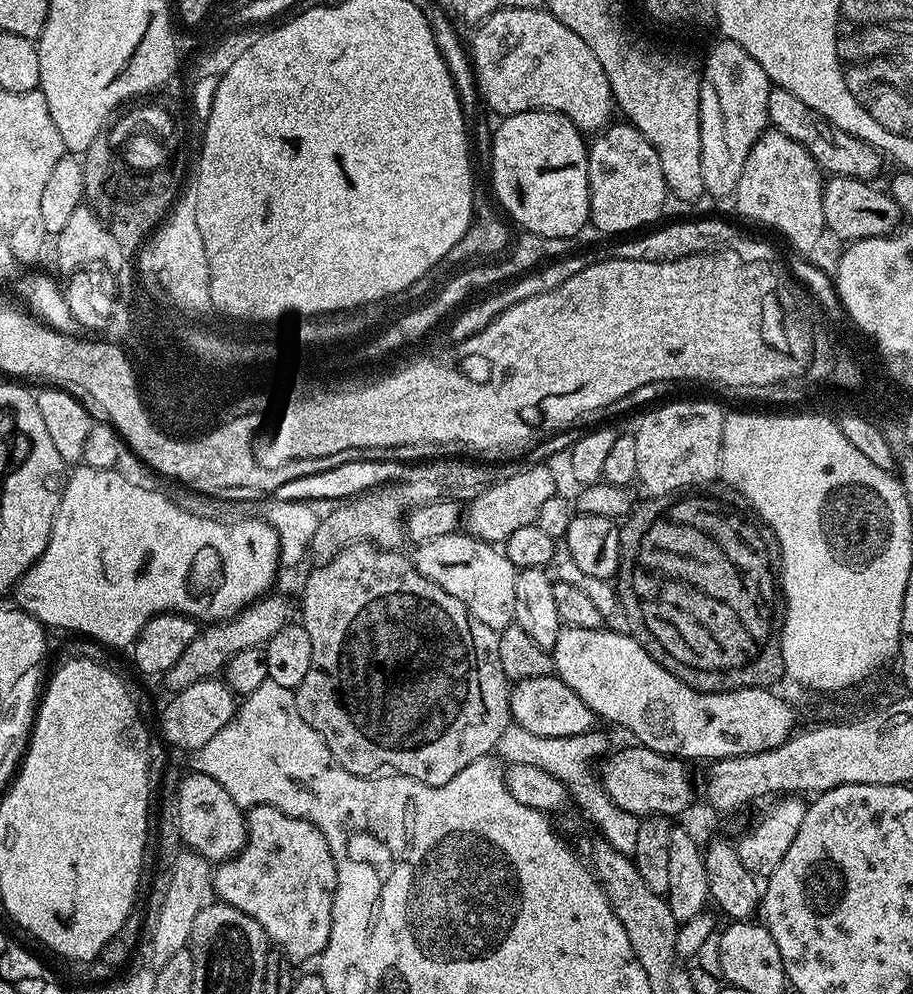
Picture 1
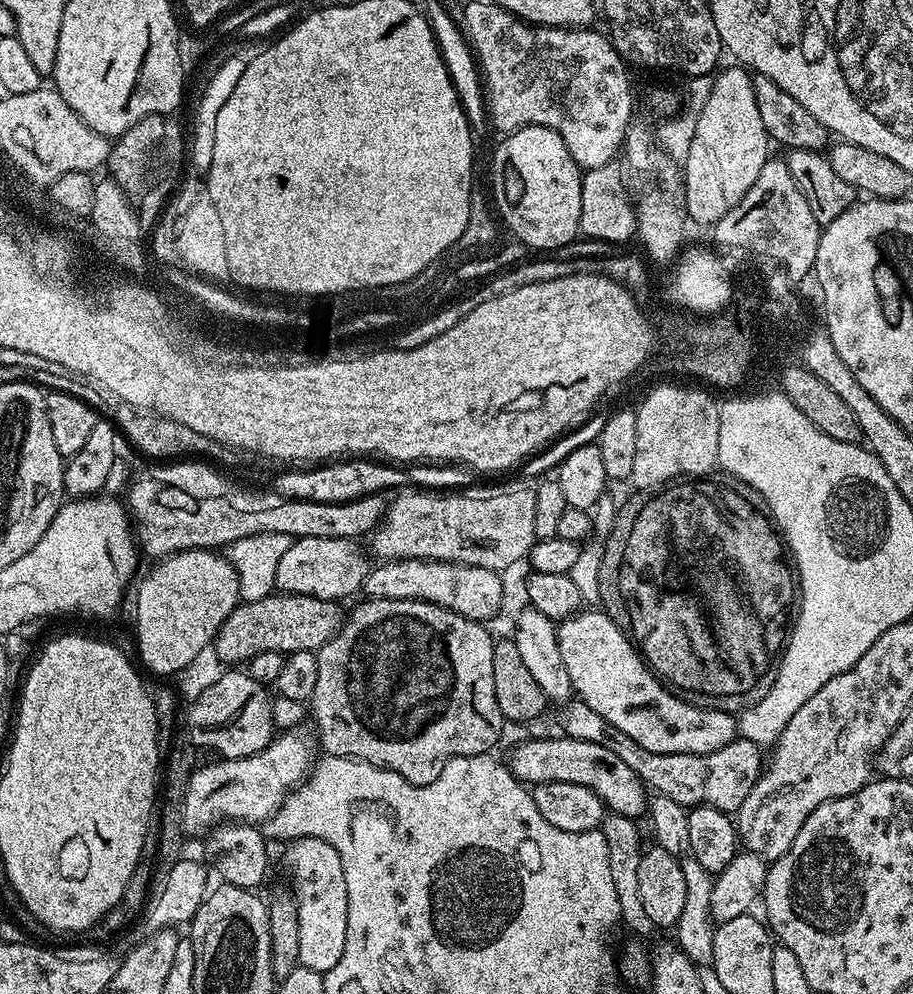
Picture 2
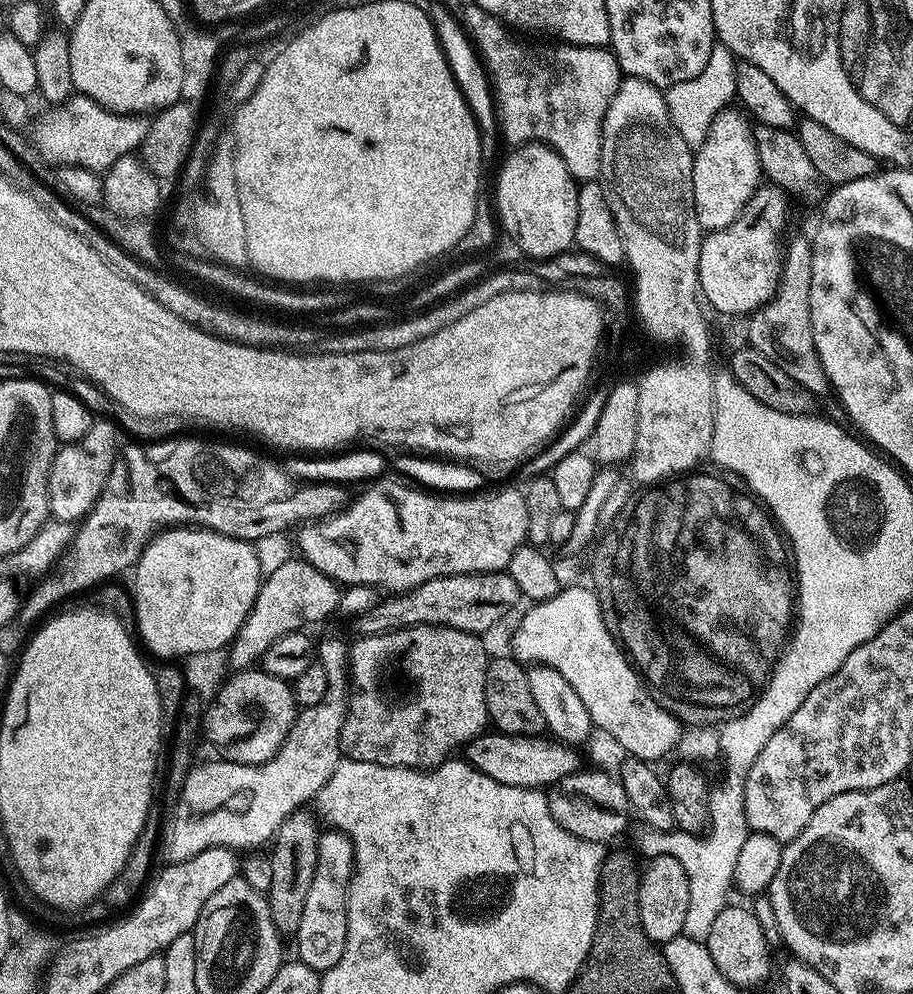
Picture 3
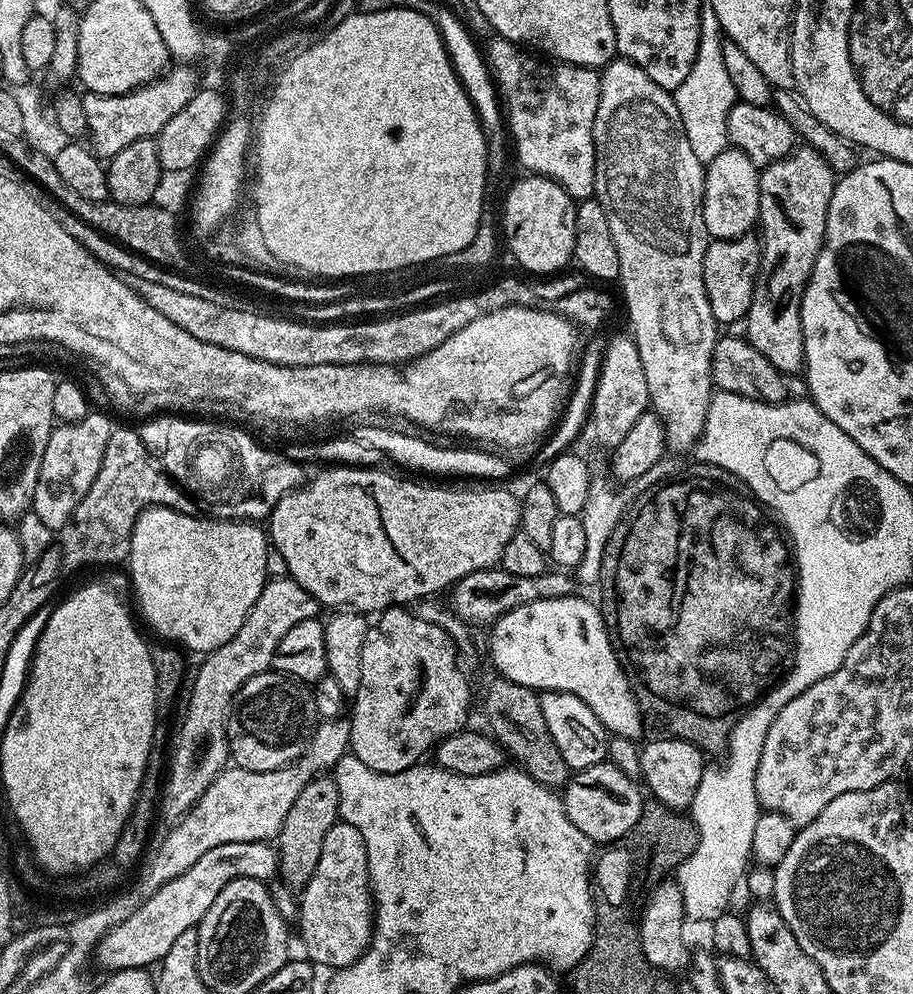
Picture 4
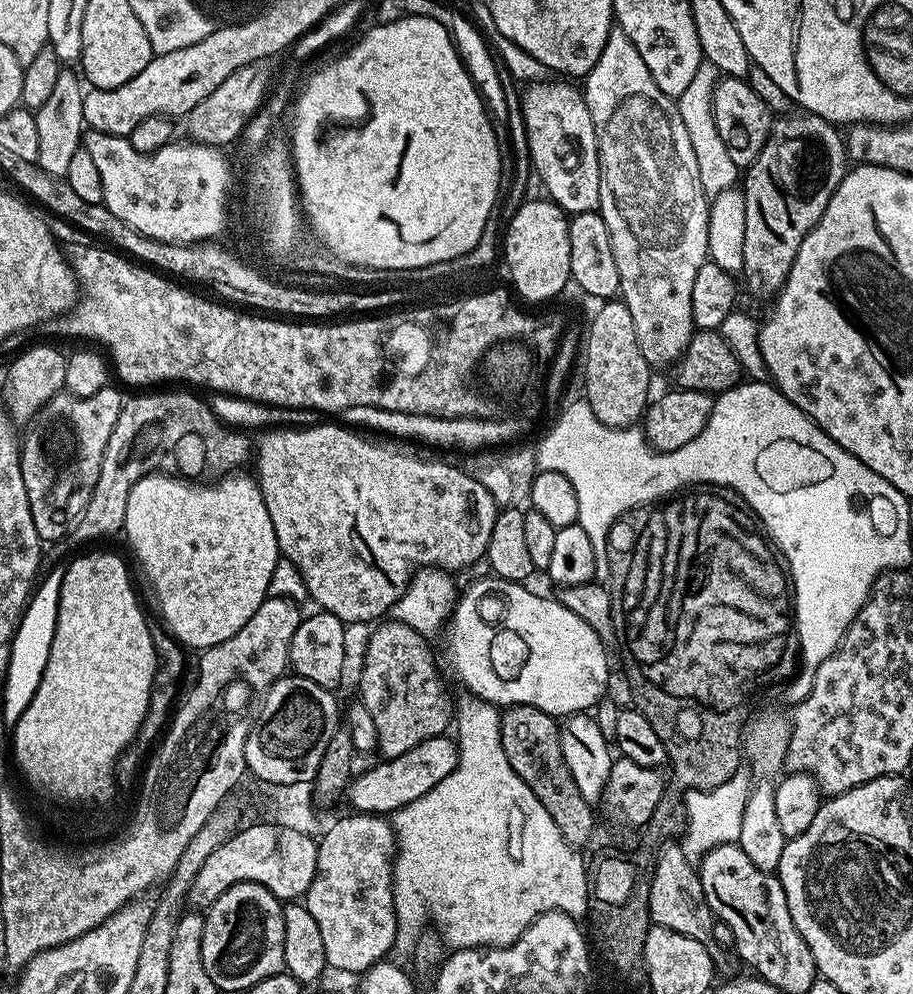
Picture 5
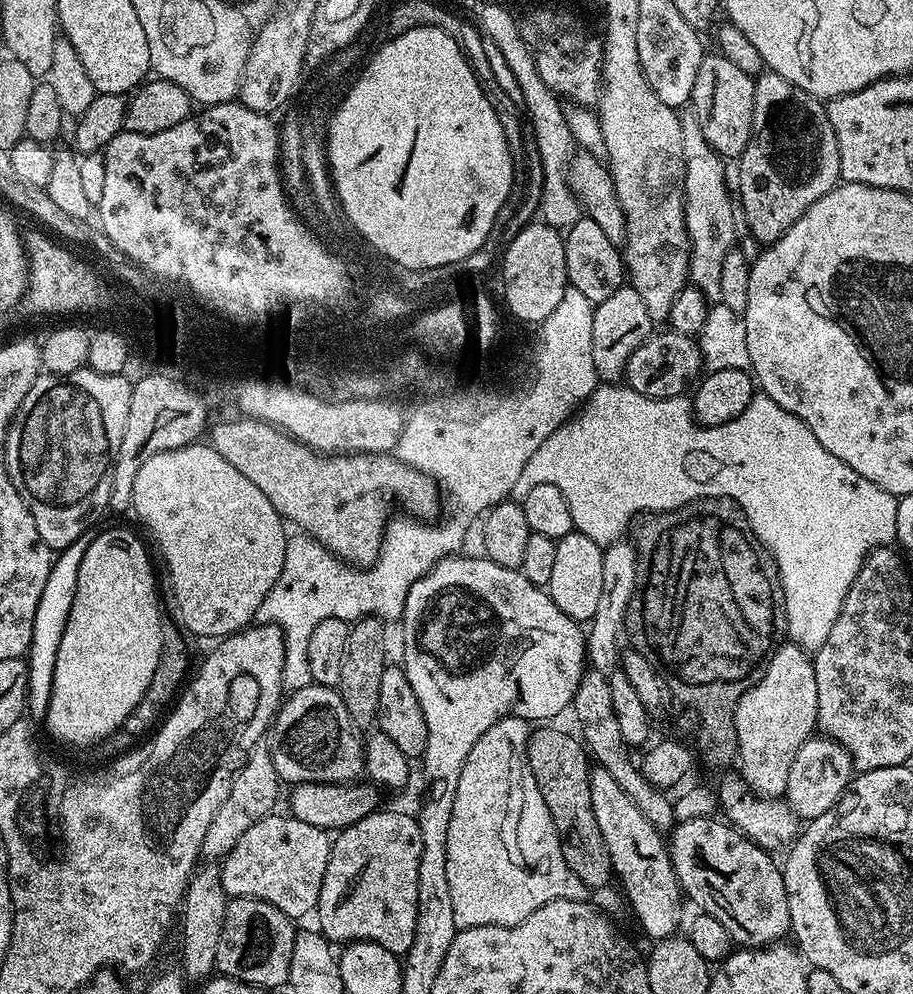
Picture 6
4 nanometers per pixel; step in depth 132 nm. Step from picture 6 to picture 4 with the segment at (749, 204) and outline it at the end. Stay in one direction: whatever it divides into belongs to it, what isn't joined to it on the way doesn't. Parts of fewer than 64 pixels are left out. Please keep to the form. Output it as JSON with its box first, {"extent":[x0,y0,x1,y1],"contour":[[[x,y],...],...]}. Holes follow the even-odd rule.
{"extent":[742,146,838,374],"contour":[[[797,146],[793,148],[792,153],[790,153],[789,156],[784,156],[781,160],[776,160],[760,173],[760,219],[758,221],[760,273],[756,279],[754,294],[750,298],[748,314],[746,319],[743,321],[742,327],[745,328],[743,331],[746,333],[746,339],[752,343],[754,350],[758,350],[758,354],[762,354],[762,358],[766,358],[766,362],[770,362],[779,372],[785,374],[791,374],[791,372],[800,374],[804,371],[804,339],[802,338],[802,318],[800,317],[800,307],[802,306],[802,298],[804,297],[804,291],[808,285],[808,279],[814,270],[814,262],[818,258],[818,254],[824,245],[824,235],[826,234],[826,214],[830,210],[830,198],[836,189],[837,179],[838,173],[834,171],[826,161],[824,161],[822,154],[818,154],[818,150],[814,150],[807,146]]]}

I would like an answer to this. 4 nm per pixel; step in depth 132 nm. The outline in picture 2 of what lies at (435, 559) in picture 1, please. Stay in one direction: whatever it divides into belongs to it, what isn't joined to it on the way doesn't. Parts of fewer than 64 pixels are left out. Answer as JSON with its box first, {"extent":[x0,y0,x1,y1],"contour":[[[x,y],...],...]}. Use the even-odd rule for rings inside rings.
{"extent":[363,560,504,622],"contour":[[[386,560],[369,567],[363,595],[376,600],[428,600],[449,608],[467,620],[488,622],[504,604],[504,584],[501,573],[482,566],[451,564],[441,560]]]}

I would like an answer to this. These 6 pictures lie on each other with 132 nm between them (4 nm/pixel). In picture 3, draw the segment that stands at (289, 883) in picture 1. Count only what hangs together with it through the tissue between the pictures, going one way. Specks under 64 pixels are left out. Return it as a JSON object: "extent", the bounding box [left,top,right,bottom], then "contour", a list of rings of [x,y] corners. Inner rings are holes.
{"extent":[294,830,356,974],"contour":[[[335,830],[321,831],[314,882],[310,886],[310,894],[306,894],[300,931],[294,936],[295,955],[306,966],[321,974],[336,965],[338,958],[342,958],[342,950],[346,946],[348,887],[352,881],[355,863],[356,852],[352,848],[352,839],[346,833]]]}

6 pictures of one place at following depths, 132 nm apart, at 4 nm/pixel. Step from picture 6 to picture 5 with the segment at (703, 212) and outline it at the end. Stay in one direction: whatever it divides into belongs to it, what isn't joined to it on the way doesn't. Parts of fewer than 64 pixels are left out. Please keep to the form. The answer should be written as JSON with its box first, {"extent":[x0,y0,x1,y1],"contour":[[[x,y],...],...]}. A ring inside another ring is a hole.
{"extent":[676,59,742,198],"contour":[[[701,59],[694,78],[676,100],[678,114],[682,114],[682,122],[686,126],[686,134],[690,134],[690,146],[694,146],[694,158],[698,158],[702,190],[706,190],[710,198],[718,197],[726,190],[737,187],[742,176],[742,169],[731,160],[722,138],[718,135],[718,125],[714,123],[714,90],[721,78],[719,70],[709,60]]]}

